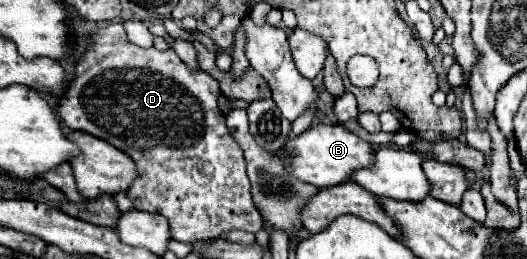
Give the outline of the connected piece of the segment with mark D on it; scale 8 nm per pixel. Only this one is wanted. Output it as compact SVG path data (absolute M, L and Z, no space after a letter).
M108 23L92 35L92 45L84 53L84 59L78 61L76 77L68 87L68 95L58 103L58 115L68 129L74 131L74 127L78 127L80 131L100 137L130 155L140 173L128 191L134 207L138 211L164 215L170 221L172 237L176 241L196 243L218 239L222 233L234 229L262 229L262 217L250 197L244 153L224 125L224 115L216 107L218 95L220 89L216 81L204 71L190 71L172 49L142 49L128 41L122 23Z

